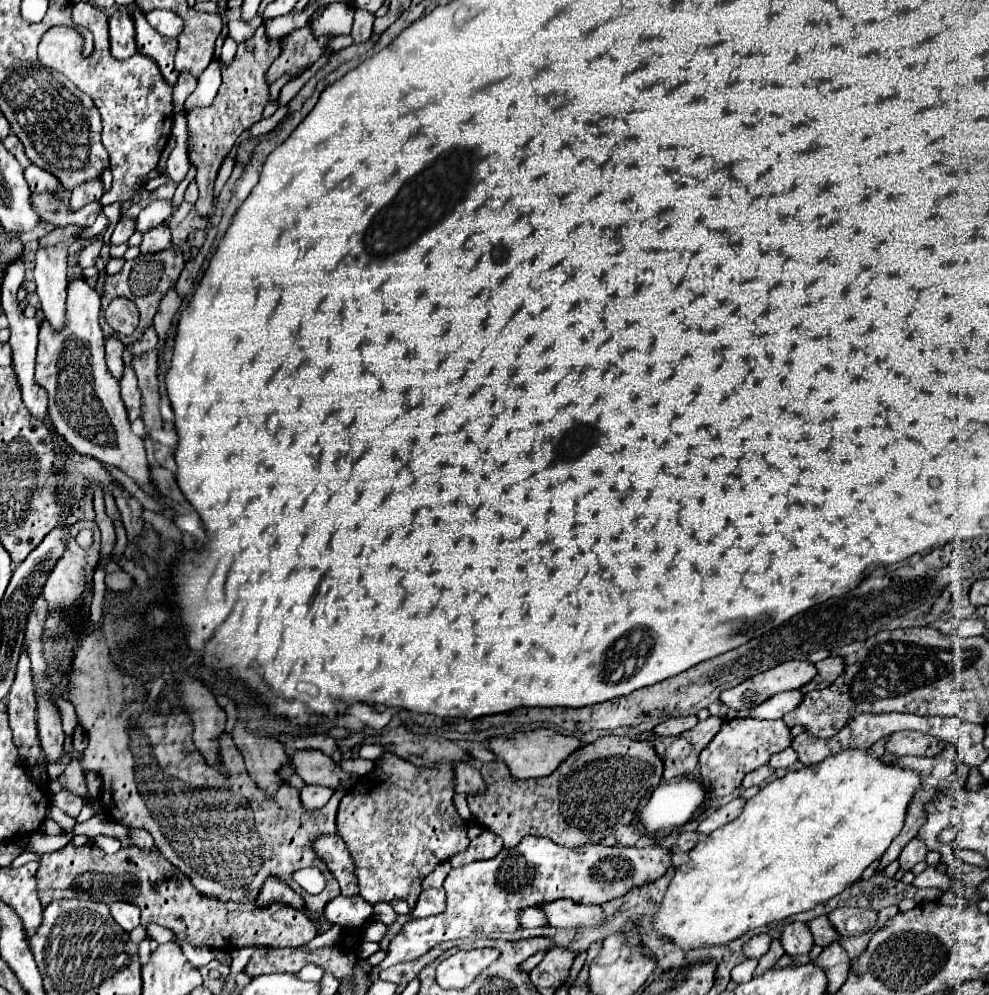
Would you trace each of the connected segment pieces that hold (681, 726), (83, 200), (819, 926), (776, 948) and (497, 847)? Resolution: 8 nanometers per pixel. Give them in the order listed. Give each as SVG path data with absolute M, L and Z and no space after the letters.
M686 716L686 718L670 718L662 724L658 724L654 728L654 734L656 736L680 736L682 732L694 728L698 724L698 718L696 716Z
M94 178L86 184L80 184L72 190L72 198L70 198L70 210L76 212L80 210L82 206L90 204L90 202L98 202L104 194L104 184L102 184L102 178Z
M818 916L818 918L814 918L810 924L810 930L812 930L812 934L814 934L814 942L818 944L818 946L830 946L832 942L836 942L838 938L840 938L840 934L834 930L834 926L830 924L830 920L828 920L828 916Z
M774 940L774 942L770 944L770 950L760 958L758 968L756 968L756 976L760 976L760 974L764 974L766 970L770 970L784 954L786 954L786 952L784 952L784 948L782 948L782 942L780 942L780 940Z
M484 830L478 838L470 842L468 850L454 854L448 862L452 866L464 866L464 864L470 864L470 862L476 862L476 860L494 858L500 850L502 850L502 838Z

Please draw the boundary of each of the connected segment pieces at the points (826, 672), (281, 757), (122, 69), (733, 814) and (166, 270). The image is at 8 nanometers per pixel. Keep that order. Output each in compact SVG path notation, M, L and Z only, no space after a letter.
M830 656L822 662L816 664L818 666L818 678L814 678L814 682L806 684L804 688L800 688L804 694L812 692L816 688L826 688L830 686L842 672L844 672L844 658L842 656Z
M236 722L232 738L246 760L248 774L254 778L254 782L264 790L268 798L274 796L278 786L286 782L284 778L278 776L278 772L282 766L290 764L284 746L274 738L246 732L242 722Z
M78 2L72 8L72 19L78 26L86 26L94 34L94 54L84 60L84 38L66 26L50 28L38 45L38 58L44 66L68 76L76 88L88 94L102 116L102 144L110 154L114 174L112 188L104 194L100 204L132 200L138 192L138 180L152 172L166 148L174 124L172 86L162 78L158 64L147 56L136 53L128 60L118 62L110 56L108 14L88 2Z
M740 796L734 798L732 802L728 802L726 806L718 808L714 814L710 814L706 820L702 820L700 826L698 826L698 832L706 836L706 834L710 834L710 832L714 832L714 830L718 830L722 826L726 826L728 822L736 820L740 816L744 804L746 804L746 798L740 798Z
M170 246L170 248L160 250L160 252L156 252L156 254L140 254L140 256L136 256L134 260L124 262L122 270L120 270L118 274L114 274L114 276L106 274L106 278L104 278L104 292L102 292L102 310L110 304L112 298L124 296L124 298L136 302L136 306L138 306L138 310L140 310L140 324L138 324L138 328L136 328L136 332L134 332L132 336L122 336L122 334L114 332L114 330L106 324L104 316L100 316L102 332L104 332L104 334L114 334L114 336L118 336L126 346L128 346L130 342L134 342L136 338L140 338L142 332L144 332L148 326L152 326L152 318L154 318L154 314L156 314L156 310L158 310L158 302L164 298L166 290L178 280L182 268L184 268L182 250L180 250L178 246Z

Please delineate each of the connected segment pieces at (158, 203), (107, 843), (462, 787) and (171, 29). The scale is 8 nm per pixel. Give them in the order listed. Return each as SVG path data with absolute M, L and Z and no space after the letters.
M152 200L140 214L138 214L138 226L142 234L150 230L150 226L158 226L166 222L172 216L172 200Z
M96 836L96 838L93 838L93 841L96 846L108 854L114 854L121 848L120 841L109 836Z
M462 762L456 766L456 792L464 794L464 796L472 796L472 794L484 794L486 792L486 784L480 776L480 770L476 770L472 764Z
M152 10L146 14L146 20L150 26L154 26L154 30L168 38L176 38L184 30L182 18L172 10Z

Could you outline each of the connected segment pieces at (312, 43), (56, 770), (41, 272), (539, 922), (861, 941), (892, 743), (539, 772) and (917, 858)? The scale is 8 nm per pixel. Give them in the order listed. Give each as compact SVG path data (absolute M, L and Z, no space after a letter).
M310 24L306 28L290 32L286 38L282 38L282 54L274 66L266 72L268 84L272 84L278 76L288 72L292 78L298 76L298 70L304 66L312 66L322 54L328 44L328 36L314 38Z
M64 756L64 760L62 760L62 762L48 764L46 768L48 778L50 778L50 780L56 780L56 778L62 774L62 770L68 766L68 764L70 764L70 758L68 758L68 756Z
M82 228L78 234L70 236L68 240L54 246L40 246L36 252L36 268L34 268L34 278L38 284L36 292L40 296L42 312L46 320L54 324L54 330L60 330L60 326L66 324L64 302L66 302L66 286L68 286L68 276L66 276L68 248L72 242L90 236L92 230Z
M532 908L532 910L522 910L522 926L524 928L536 928L536 926L546 926L546 914L540 908Z
M876 930L866 932L866 934L862 934L862 936L842 936L838 942L840 942L840 946L848 952L850 960L854 960L854 958L858 958L858 956L866 950L866 946L868 946L870 938L874 936L874 932L876 932Z
M894 732L890 738L886 738L886 752L894 756L912 754L912 756L936 756L946 744L940 742L934 736L922 734L922 732Z
M538 728L534 732L532 730L530 732L518 732L512 738L508 738L508 736L492 738L490 748L500 760L504 760L508 764L514 778L542 778L542 776L550 776L570 754L580 750L582 742L574 736L562 736L554 730Z
M916 838L910 842L910 844L906 844L904 846L904 850L900 852L900 856L898 856L898 862L900 862L900 870L904 870L904 872L908 872L914 864L918 864L918 862L922 862L924 858L926 858L926 846L922 846Z

